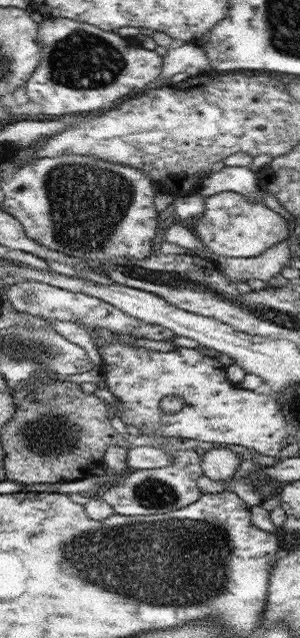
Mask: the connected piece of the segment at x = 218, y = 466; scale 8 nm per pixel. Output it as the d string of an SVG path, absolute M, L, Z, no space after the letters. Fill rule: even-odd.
M213 447L202 456L201 466L206 477L223 483L233 477L240 463L238 453L223 447Z

